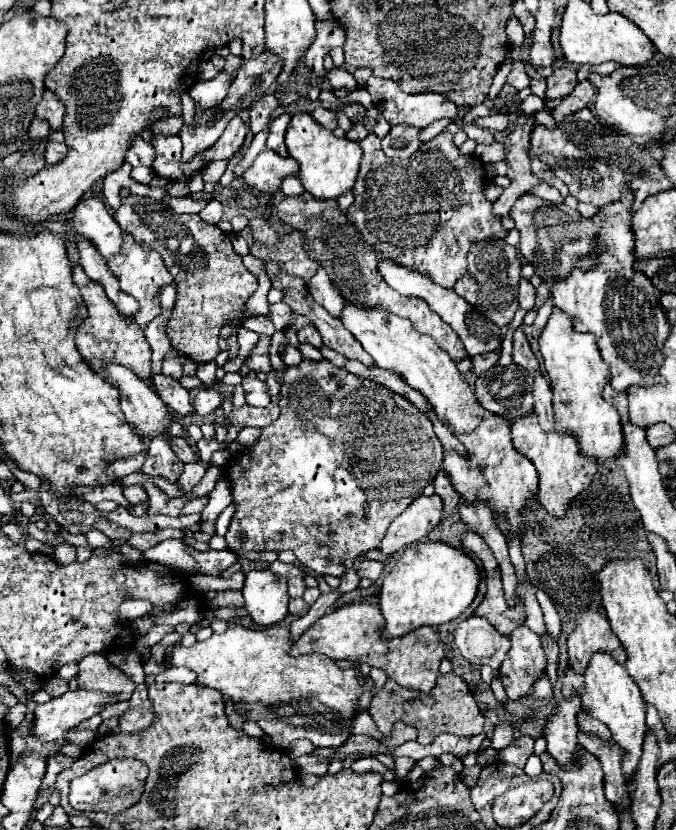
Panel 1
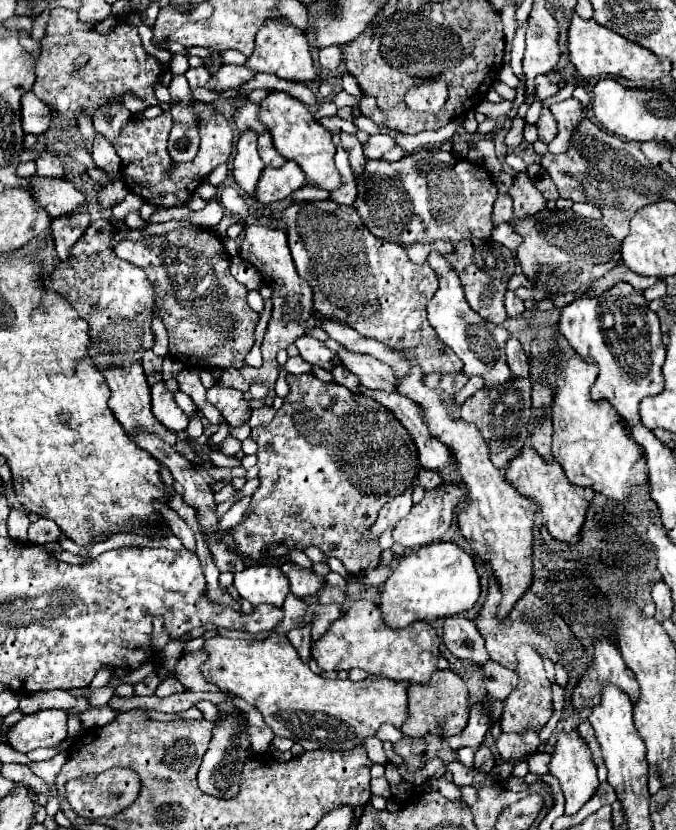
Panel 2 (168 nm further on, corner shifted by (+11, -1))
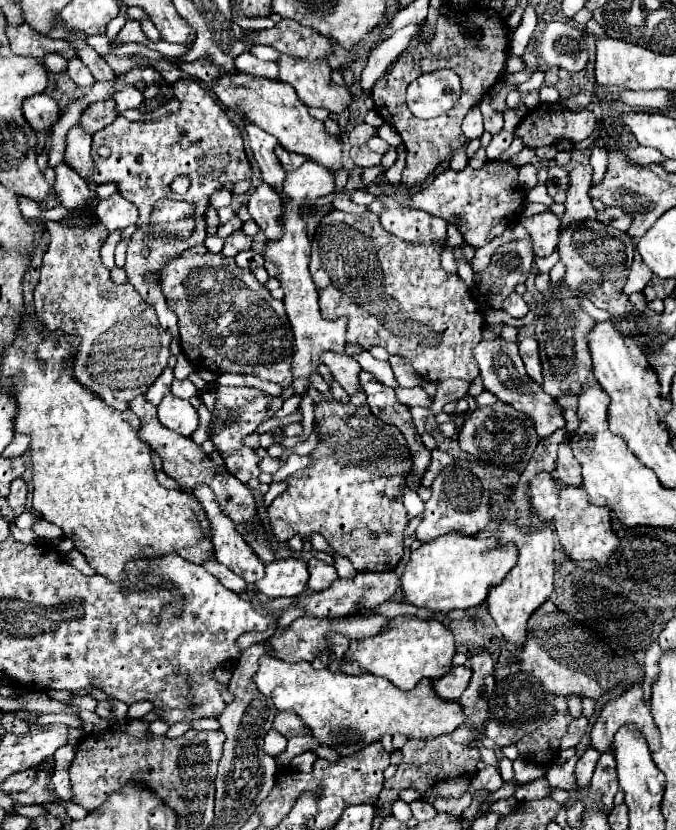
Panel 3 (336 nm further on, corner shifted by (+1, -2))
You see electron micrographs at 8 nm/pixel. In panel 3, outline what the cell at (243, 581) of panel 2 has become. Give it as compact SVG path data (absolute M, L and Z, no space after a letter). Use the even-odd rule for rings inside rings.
M286 557L266 565L266 577L256 583L256 589L268 597L294 597L306 589L308 577L304 559Z

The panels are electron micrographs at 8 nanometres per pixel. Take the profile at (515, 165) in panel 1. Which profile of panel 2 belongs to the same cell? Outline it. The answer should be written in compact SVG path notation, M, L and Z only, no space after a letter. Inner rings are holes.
M520 172L514 178L514 184L508 190L508 194L514 200L514 216L530 216L530 214L536 214L542 208L546 208L546 198L542 196L540 190L536 190L536 186L530 182L528 174L524 174L524 172Z

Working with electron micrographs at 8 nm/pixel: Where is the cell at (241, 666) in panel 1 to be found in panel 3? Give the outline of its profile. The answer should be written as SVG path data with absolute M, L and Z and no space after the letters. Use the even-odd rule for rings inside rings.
M266 655L260 659L254 683L264 697L274 701L278 711L290 709L298 713L310 727L312 737L336 749L340 755L352 755L386 733L402 733L408 739L434 739L452 733L466 719L458 701L446 701L436 695L432 681L420 681L412 691L402 691L372 673L346 675L328 669L316 671L306 661L286 663L278 657ZM318 725L330 725L336 731L326 731Z

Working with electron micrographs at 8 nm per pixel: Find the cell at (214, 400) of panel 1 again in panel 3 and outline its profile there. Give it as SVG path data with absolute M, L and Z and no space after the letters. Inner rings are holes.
M216 387L216 401L214 401L214 411L212 411L212 431L214 435L210 435L216 451L224 457L226 469L240 481L240 483L248 483L250 479L260 475L260 461L262 457L256 455L254 449L246 447L242 441L244 437L248 437L250 433L256 431L256 427L260 423L264 423L266 419L274 417L278 409L282 409L284 399L282 397L272 397L260 389L254 387Z

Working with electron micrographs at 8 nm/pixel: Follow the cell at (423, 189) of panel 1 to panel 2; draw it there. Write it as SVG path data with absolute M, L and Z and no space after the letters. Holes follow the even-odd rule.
M440 148L404 156L402 170L400 162L366 158L364 174L356 180L358 196L352 208L376 238L400 244L402 248L438 240L490 238L494 228L490 216L496 200L496 186L490 180L492 176L482 166Z

